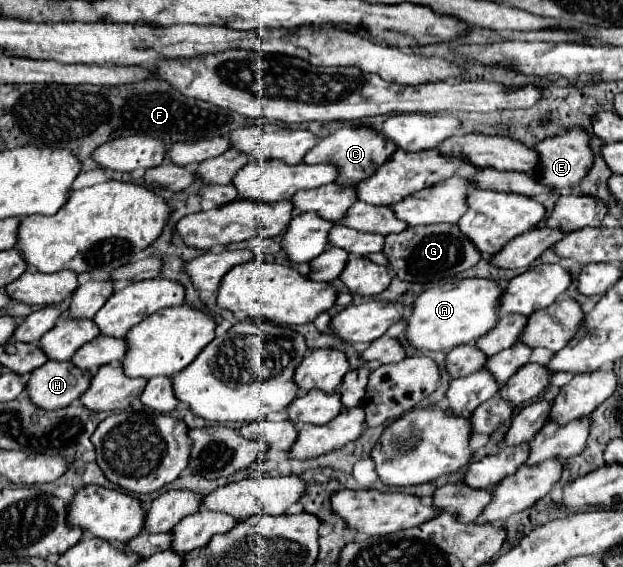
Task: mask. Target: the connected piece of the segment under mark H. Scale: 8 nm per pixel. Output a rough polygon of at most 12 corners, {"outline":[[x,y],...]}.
{"outline":[[47,360],[29,374],[33,406],[59,410],[77,400],[89,370]]}

